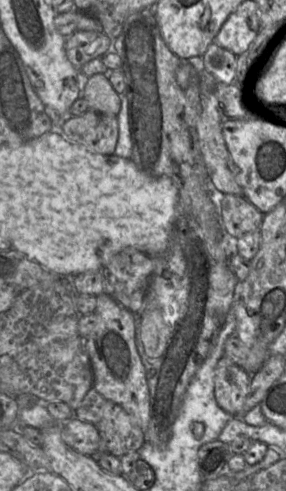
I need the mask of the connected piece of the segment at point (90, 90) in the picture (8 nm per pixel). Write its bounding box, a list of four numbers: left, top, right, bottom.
[81,73,121,116]

